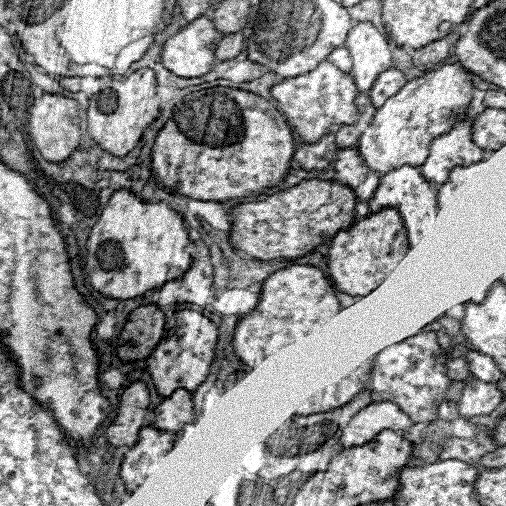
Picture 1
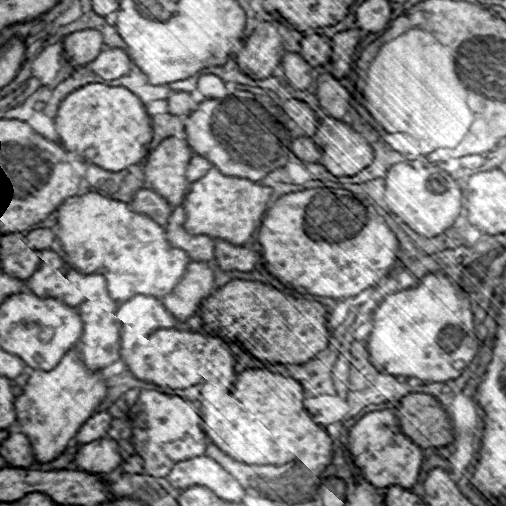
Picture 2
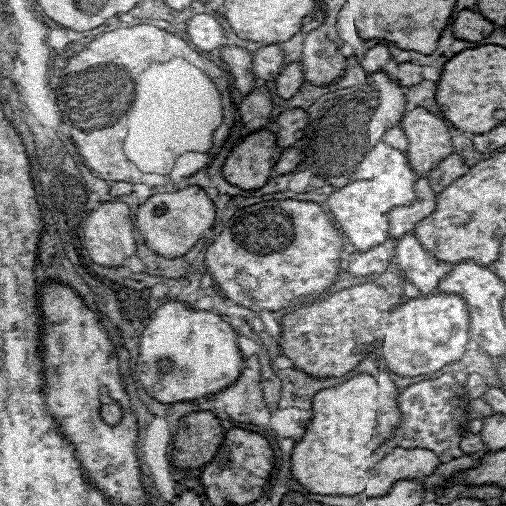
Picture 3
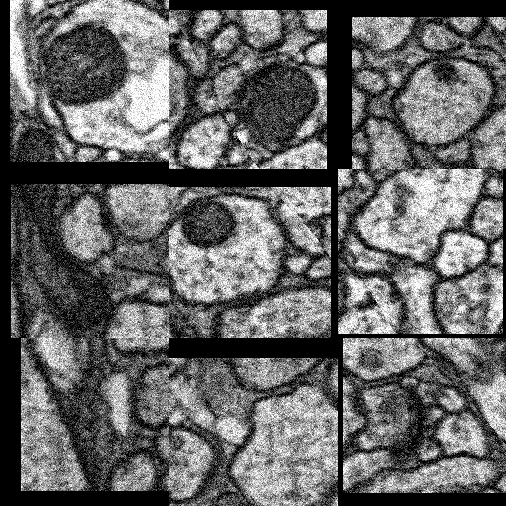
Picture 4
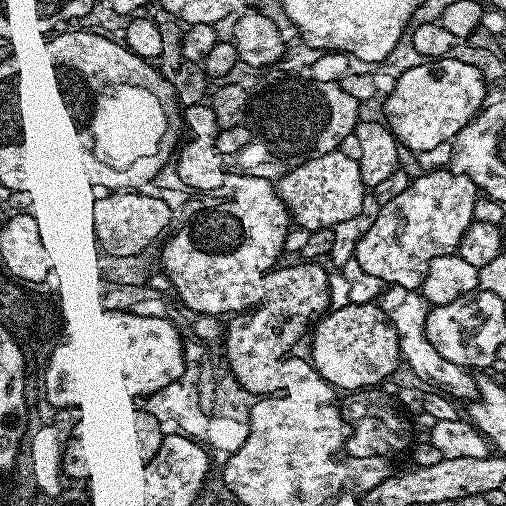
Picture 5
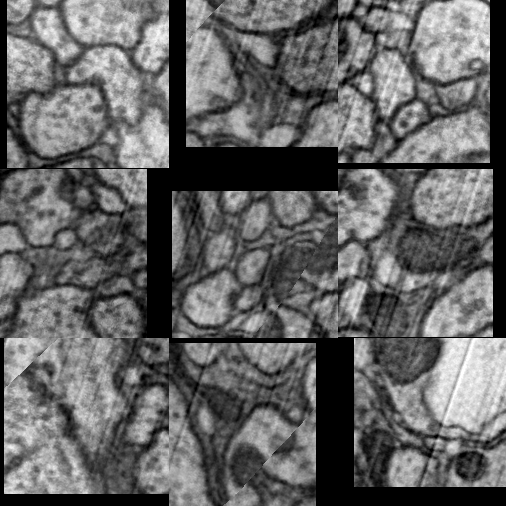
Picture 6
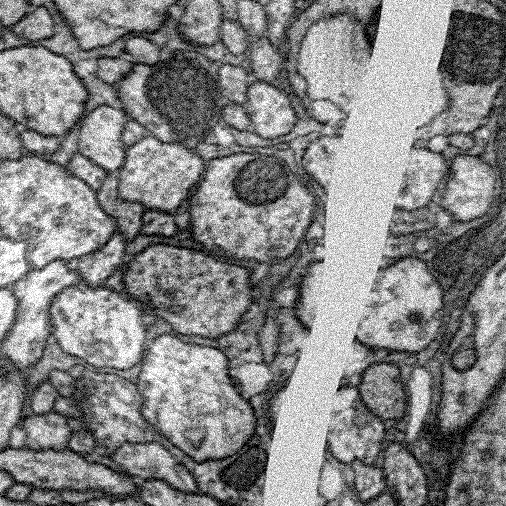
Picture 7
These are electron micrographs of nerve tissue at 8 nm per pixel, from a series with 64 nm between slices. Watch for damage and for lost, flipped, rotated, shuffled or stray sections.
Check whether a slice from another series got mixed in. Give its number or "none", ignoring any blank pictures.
none

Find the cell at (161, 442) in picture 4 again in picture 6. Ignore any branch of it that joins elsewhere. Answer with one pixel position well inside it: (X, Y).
(346, 218)

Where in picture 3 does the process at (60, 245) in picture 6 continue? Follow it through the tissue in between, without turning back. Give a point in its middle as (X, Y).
(470, 444)

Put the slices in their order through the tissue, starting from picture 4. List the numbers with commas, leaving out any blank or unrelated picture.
4, 5, 7, 3, 2, 1, 6

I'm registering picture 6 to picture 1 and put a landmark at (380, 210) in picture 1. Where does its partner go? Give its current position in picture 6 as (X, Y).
(81, 81)

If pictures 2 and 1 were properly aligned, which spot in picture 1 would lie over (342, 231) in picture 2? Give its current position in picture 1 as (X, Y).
(200, 133)

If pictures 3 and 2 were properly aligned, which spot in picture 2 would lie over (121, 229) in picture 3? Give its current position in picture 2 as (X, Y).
(480, 200)

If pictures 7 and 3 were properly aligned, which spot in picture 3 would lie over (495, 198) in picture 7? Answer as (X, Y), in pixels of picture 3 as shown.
(84, 249)

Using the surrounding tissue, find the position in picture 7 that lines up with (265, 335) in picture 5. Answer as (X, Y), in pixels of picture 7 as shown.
(211, 283)

